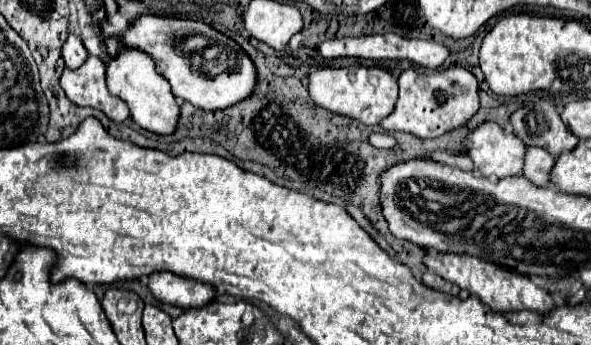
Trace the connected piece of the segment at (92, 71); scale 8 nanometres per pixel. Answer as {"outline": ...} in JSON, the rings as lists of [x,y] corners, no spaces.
{"outline":[[[88,57],[80,69],[64,69],[60,85],[72,103],[100,109],[114,123],[124,123],[130,117],[128,105],[120,97],[108,93],[106,65],[96,57]]]}

